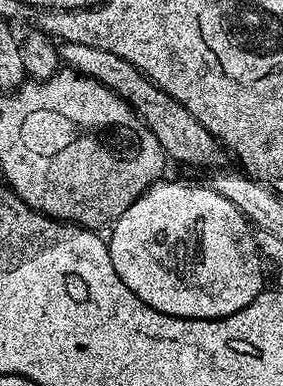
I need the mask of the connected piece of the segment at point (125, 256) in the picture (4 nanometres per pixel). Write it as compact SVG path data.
M159 181L146 188L140 198L114 220L108 234L112 265L116 265L120 281L124 281L144 305L160 313L181 319L227 319L264 290L262 259L258 256L252 224L228 197L216 193L213 186L166 182Z

